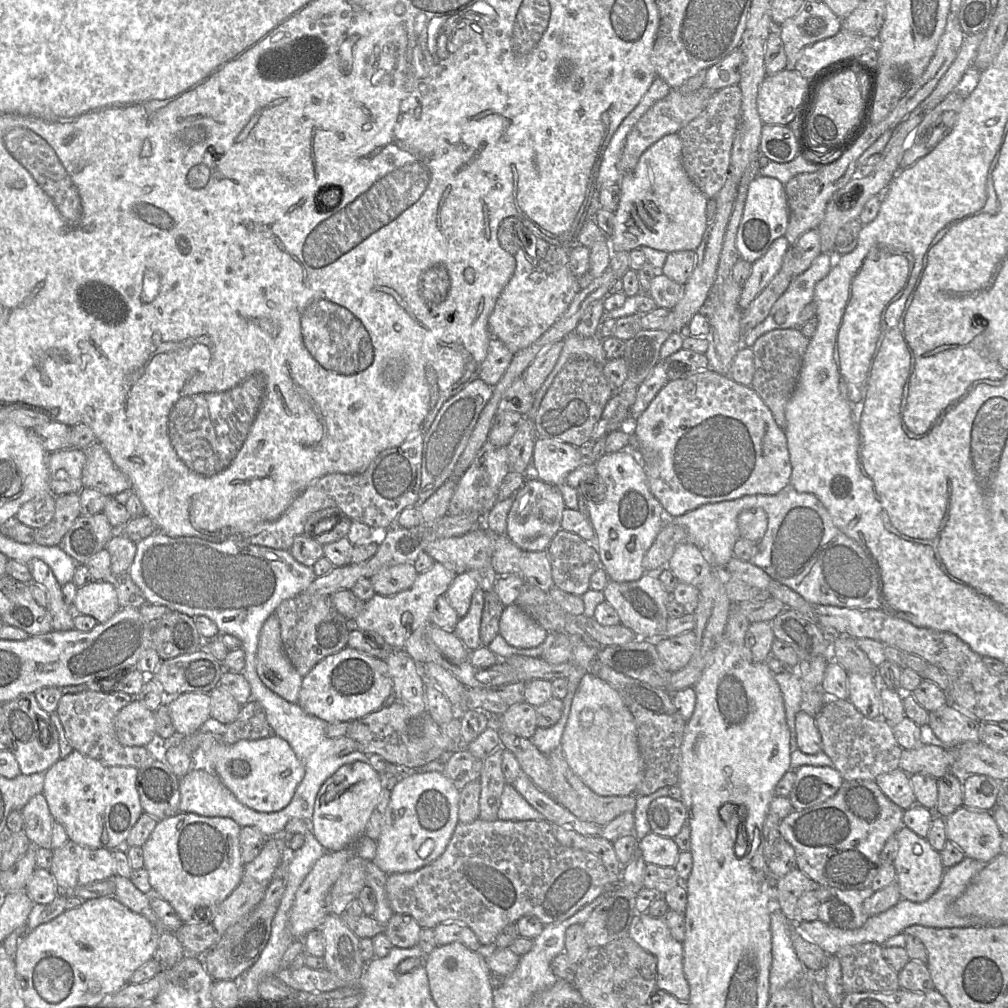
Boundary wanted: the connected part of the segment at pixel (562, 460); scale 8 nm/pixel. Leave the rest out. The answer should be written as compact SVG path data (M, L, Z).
M537 438L532 455L532 469L525 474L535 476L543 482L560 486L566 483L570 472L581 465L578 448L554 440Z

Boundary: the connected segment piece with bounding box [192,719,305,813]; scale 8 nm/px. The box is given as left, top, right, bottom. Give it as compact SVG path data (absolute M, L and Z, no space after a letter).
M210 719L198 731L200 731L199 750L192 754L198 767L193 768L212 770L240 803L255 811L277 812L290 803L296 788L304 778L305 769L287 741L273 734L263 739L239 740L234 744L227 745L220 740L218 731L213 728Z

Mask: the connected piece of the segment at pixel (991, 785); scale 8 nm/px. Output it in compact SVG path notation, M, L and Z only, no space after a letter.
M985 775L962 776L963 805L971 809L988 810L995 808L1000 781Z

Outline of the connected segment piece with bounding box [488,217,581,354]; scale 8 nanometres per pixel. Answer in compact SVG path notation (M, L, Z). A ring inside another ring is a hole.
M508 217L498 228L498 240L502 248L516 260L515 271L499 295L489 316L488 326L492 337L499 339L513 354L528 347L543 335L567 310L581 290L581 279L570 270L570 248L560 247L542 240L531 232L518 218Z

